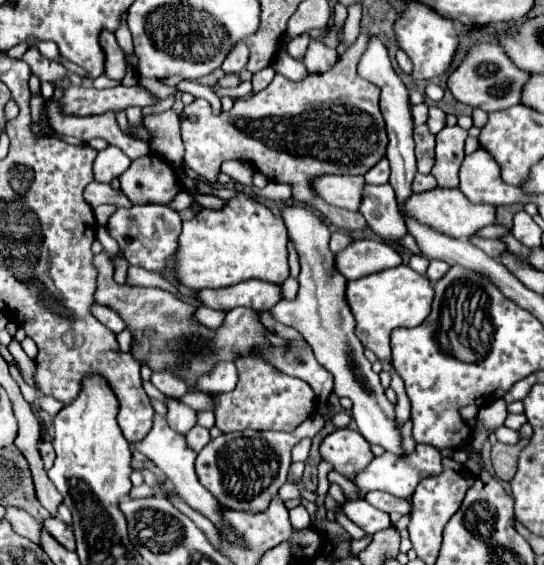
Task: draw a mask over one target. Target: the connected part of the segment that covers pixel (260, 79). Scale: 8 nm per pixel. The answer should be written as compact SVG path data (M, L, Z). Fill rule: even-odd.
M271 65L254 74L252 77L252 93L257 93L265 89L271 83L275 74Z

